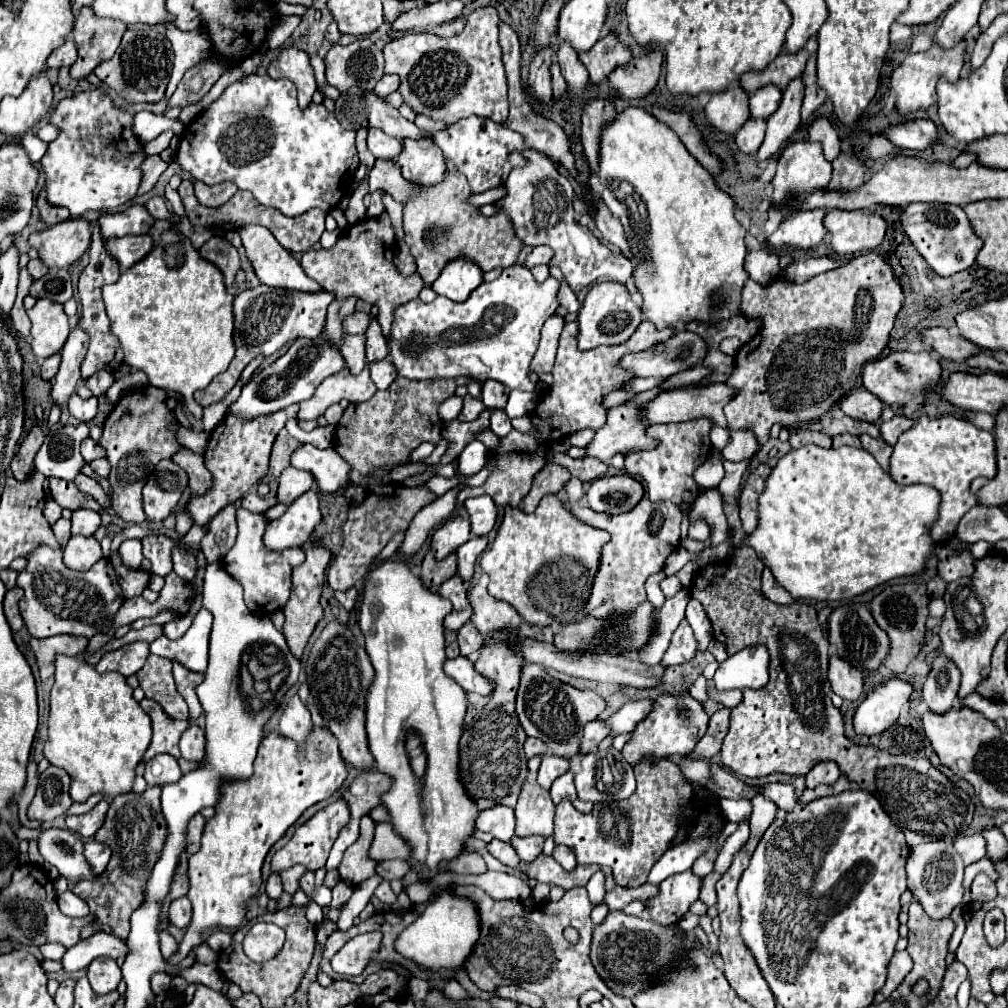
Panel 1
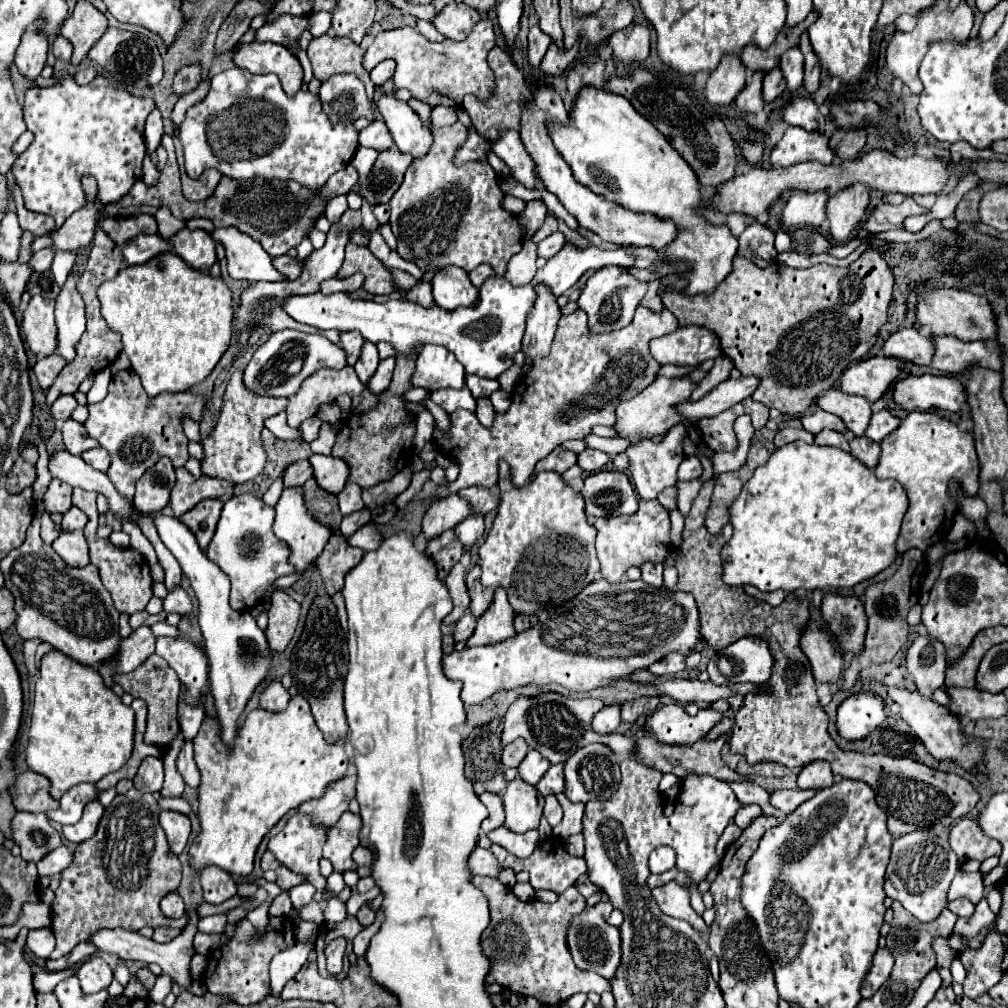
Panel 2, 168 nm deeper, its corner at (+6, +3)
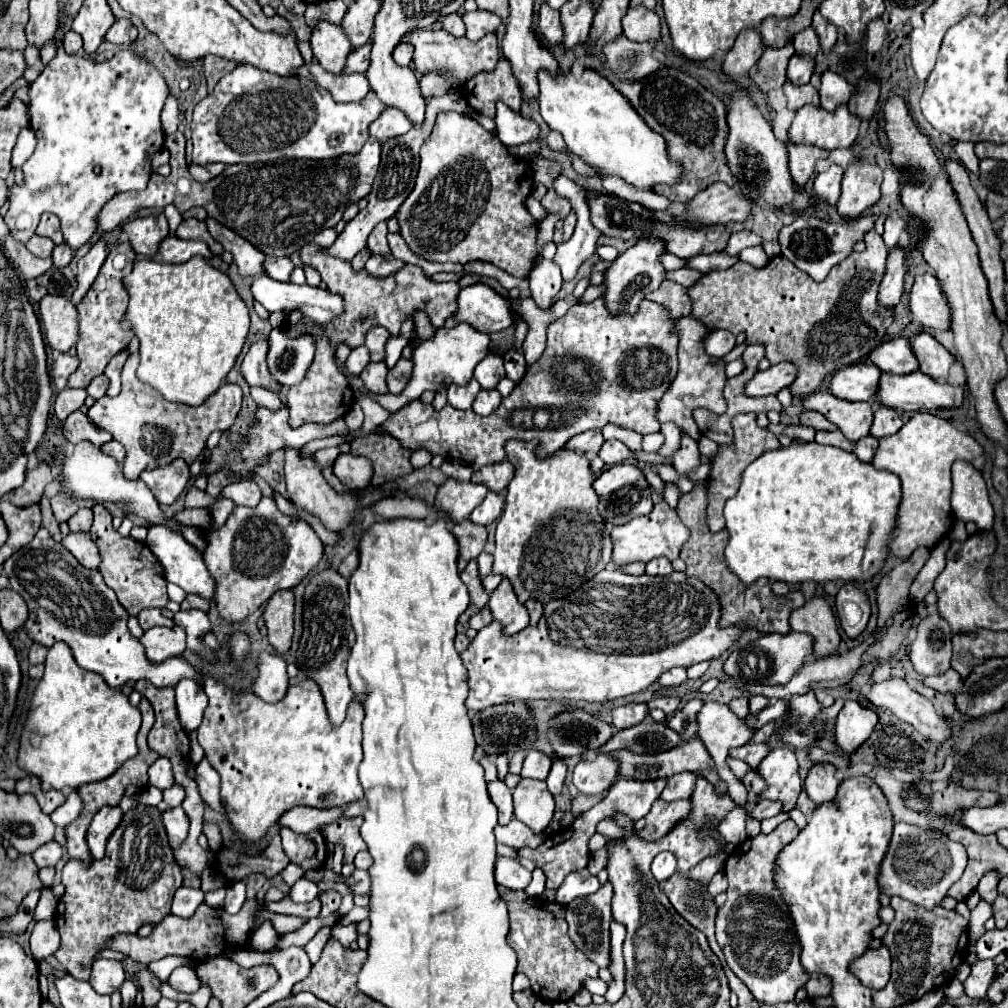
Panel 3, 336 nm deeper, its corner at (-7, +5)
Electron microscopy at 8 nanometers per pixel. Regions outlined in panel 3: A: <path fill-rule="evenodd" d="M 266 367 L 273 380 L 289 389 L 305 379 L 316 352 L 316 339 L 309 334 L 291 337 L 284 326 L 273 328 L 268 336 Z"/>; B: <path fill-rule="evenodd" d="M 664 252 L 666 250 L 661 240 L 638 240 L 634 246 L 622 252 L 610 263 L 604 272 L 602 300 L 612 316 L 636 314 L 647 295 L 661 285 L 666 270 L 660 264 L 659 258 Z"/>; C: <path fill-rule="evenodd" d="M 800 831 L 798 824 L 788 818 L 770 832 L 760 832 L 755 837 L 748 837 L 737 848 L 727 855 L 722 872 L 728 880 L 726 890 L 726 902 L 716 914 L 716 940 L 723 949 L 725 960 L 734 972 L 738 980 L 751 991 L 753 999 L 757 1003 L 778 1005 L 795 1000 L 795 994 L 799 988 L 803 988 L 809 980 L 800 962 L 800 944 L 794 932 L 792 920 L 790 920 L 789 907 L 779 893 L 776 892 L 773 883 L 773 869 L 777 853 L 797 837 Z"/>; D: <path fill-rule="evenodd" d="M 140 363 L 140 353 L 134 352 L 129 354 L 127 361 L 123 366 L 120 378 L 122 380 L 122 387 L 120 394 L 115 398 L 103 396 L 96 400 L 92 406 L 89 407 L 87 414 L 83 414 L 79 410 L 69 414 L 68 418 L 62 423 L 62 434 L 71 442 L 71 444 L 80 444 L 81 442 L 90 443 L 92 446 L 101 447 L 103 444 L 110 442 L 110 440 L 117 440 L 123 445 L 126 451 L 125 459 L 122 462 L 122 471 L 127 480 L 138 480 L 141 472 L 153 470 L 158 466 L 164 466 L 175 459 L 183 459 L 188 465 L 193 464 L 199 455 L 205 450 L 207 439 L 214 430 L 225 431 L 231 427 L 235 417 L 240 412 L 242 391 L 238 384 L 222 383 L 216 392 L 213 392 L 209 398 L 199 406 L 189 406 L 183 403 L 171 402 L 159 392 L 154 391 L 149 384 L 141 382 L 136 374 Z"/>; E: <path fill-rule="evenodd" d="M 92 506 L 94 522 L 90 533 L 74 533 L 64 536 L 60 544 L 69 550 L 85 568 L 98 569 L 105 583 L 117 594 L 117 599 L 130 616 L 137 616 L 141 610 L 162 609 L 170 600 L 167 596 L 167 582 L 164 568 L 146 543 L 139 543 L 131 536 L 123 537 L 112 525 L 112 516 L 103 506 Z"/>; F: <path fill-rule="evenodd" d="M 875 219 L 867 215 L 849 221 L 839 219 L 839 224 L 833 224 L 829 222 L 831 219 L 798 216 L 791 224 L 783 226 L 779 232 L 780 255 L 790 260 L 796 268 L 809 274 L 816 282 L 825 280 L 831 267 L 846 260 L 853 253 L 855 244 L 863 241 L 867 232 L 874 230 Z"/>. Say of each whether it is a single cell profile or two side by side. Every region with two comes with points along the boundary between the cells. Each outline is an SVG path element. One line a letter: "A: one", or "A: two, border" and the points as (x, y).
A: one
B: one
C: one
D: two, border (87, 414), (98, 427), (105, 429), (112, 438)
E: two, border (90, 533), (89, 535), (98, 548), (98, 554), (101, 559), (97, 566), (98, 568)
F: one

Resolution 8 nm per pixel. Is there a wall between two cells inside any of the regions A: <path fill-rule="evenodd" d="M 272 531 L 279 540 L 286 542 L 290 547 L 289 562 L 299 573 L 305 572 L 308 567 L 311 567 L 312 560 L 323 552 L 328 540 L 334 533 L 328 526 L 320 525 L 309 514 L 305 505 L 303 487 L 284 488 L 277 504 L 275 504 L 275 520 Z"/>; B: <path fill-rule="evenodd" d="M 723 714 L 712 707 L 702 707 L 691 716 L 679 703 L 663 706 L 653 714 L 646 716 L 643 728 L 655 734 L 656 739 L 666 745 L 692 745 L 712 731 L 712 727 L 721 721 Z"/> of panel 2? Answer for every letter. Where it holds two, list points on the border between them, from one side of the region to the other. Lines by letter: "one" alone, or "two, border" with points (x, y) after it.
A: one
B: one

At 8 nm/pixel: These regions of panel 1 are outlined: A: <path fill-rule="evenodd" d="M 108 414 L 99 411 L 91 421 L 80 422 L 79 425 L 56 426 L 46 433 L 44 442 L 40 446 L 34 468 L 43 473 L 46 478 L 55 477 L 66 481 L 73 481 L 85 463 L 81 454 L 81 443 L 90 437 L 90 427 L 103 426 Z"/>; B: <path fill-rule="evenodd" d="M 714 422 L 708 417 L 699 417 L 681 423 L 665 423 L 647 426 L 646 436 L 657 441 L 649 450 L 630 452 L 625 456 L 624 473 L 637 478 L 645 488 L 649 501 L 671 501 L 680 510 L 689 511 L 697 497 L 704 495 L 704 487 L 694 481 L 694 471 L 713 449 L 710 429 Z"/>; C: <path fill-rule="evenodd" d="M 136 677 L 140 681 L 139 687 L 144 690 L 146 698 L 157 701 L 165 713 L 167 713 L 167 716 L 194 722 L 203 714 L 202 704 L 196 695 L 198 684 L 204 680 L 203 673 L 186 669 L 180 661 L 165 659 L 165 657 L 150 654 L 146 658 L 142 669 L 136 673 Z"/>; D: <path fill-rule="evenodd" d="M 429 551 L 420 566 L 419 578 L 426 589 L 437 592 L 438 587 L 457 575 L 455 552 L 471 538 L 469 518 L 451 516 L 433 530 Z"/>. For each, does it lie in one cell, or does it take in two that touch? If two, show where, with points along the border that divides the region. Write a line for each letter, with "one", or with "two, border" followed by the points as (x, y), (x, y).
A: one
B: one
C: two, border (173, 660), (172, 676), (177, 692), (187, 705), (189, 719)
D: two, border (429, 551), (438, 560), (452, 552), (454, 553)

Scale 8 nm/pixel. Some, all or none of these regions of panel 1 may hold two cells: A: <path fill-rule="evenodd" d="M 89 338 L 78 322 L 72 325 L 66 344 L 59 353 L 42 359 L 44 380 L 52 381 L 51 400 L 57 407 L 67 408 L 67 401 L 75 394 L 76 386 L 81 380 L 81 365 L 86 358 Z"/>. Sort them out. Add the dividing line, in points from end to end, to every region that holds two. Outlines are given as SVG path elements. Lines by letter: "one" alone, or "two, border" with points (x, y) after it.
A: two, border (59, 353), (59, 366), (52, 380)

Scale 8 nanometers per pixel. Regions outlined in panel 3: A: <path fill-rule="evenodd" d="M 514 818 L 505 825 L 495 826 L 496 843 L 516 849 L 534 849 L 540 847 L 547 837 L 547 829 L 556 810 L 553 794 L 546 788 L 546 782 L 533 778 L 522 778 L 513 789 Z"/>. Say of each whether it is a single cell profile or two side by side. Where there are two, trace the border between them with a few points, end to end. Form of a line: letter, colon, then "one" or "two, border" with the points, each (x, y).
A: two, border (514, 818), (520, 820), (534, 832), (546, 832)

